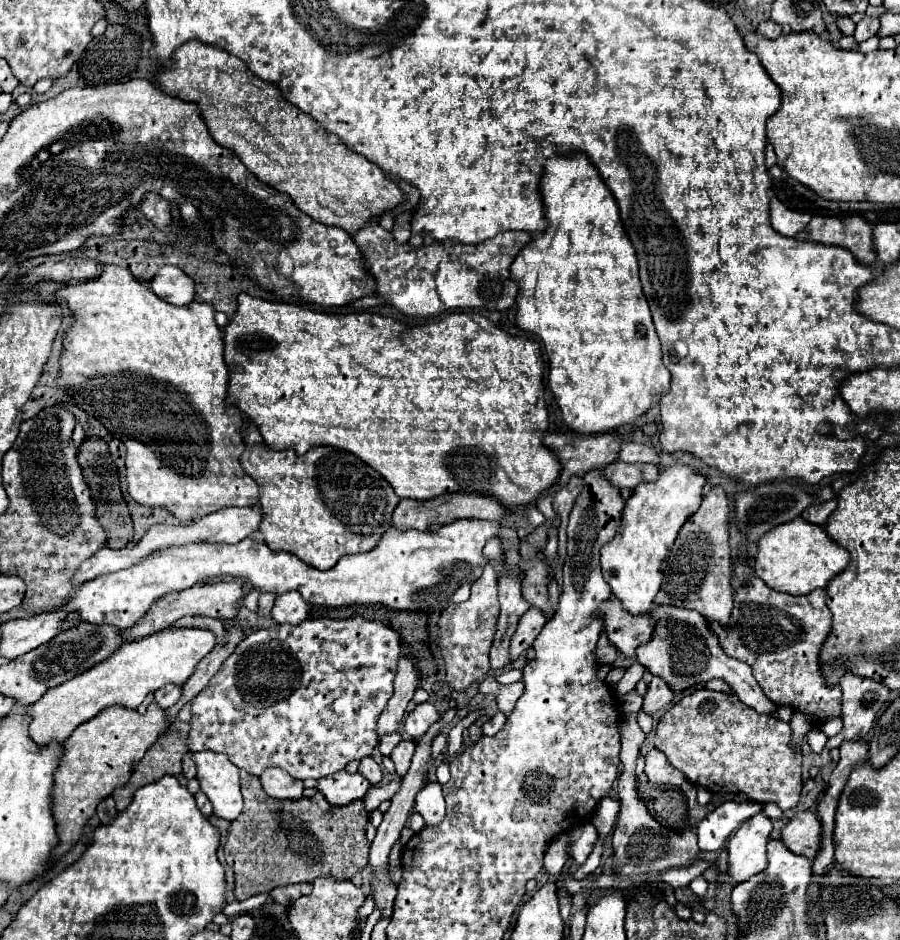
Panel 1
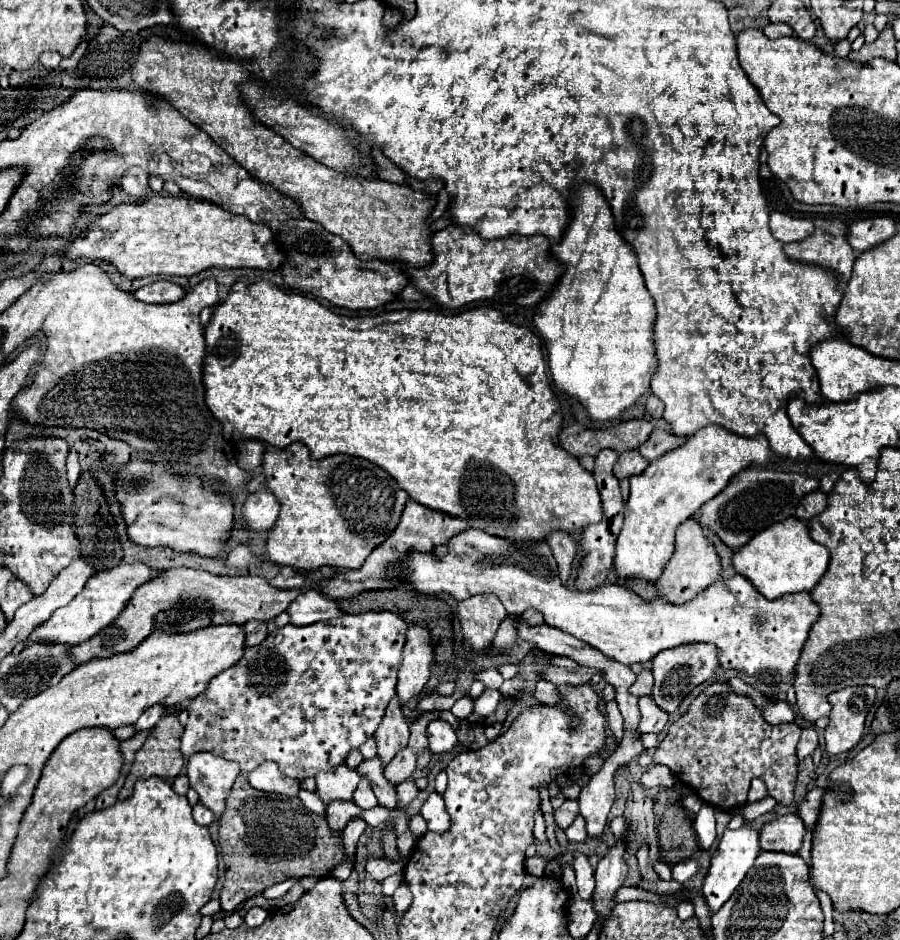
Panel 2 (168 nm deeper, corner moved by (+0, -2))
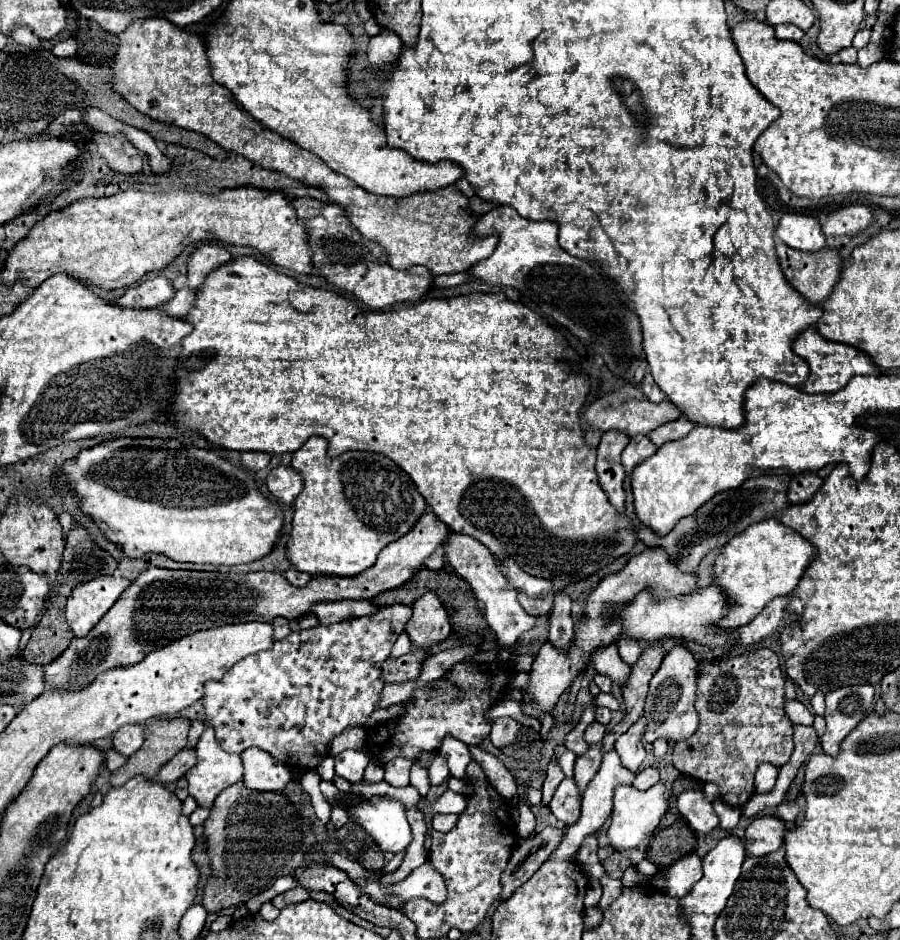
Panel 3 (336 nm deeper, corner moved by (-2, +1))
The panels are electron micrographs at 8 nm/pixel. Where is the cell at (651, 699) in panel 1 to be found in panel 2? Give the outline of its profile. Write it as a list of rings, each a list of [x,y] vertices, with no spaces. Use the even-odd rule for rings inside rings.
[[[643,696],[639,698],[639,710],[641,710],[641,720],[639,720],[639,732],[661,732],[669,720],[669,716],[659,710],[659,706],[653,704],[651,696]]]

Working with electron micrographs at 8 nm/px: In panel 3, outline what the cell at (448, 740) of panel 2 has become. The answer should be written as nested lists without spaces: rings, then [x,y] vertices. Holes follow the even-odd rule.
[[[445,737],[445,741],[441,741],[441,749],[437,749],[437,753],[447,759],[449,773],[453,777],[457,777],[457,779],[465,777],[465,767],[471,761],[471,753],[463,741],[457,741],[455,737]]]

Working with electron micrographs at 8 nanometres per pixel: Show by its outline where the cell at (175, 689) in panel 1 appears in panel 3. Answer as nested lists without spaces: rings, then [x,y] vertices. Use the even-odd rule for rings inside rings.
[[[125,725],[113,735],[113,747],[125,757],[131,757],[143,745],[143,739],[145,739],[143,725]]]

